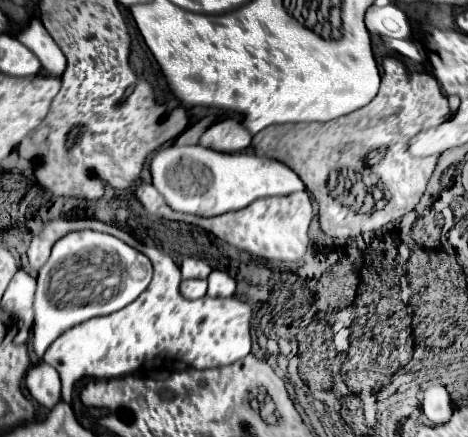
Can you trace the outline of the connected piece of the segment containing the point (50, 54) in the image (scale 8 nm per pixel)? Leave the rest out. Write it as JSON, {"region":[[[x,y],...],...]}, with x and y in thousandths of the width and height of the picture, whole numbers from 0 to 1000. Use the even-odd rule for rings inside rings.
{"region":[[[73,43],[47,76],[34,80],[56,108],[64,108],[77,130],[85,135],[90,153],[107,167],[128,176],[141,158],[141,130],[128,117],[128,108],[115,98],[115,89],[103,80],[103,71],[94,66],[94,57],[85,53],[85,43]]]}

